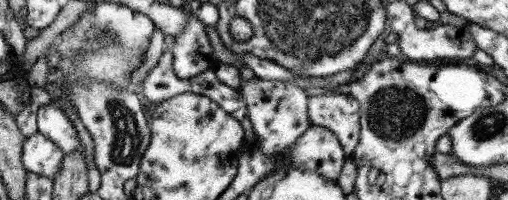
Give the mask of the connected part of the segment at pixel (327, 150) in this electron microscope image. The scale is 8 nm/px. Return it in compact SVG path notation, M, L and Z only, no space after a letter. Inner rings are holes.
M310 125L310 128L290 145L290 158L304 170L316 172L328 180L338 180L345 159L340 140L328 128Z

